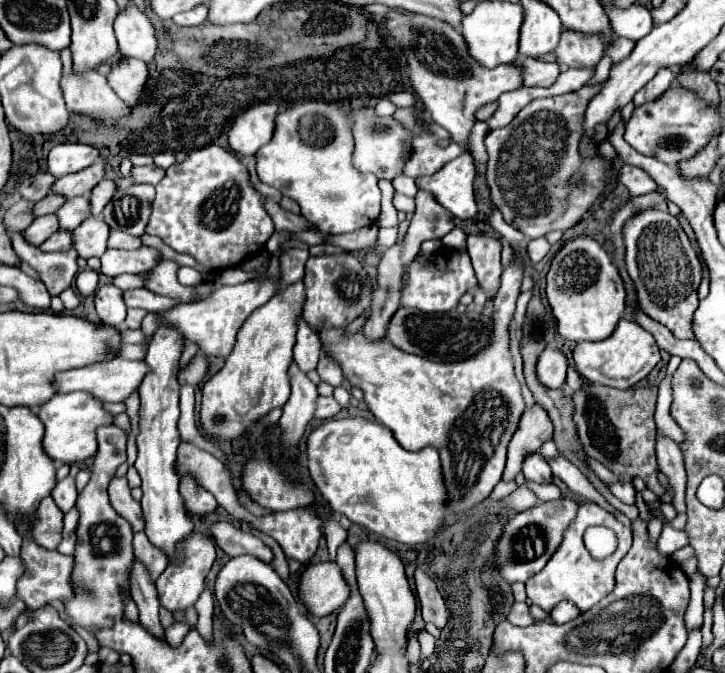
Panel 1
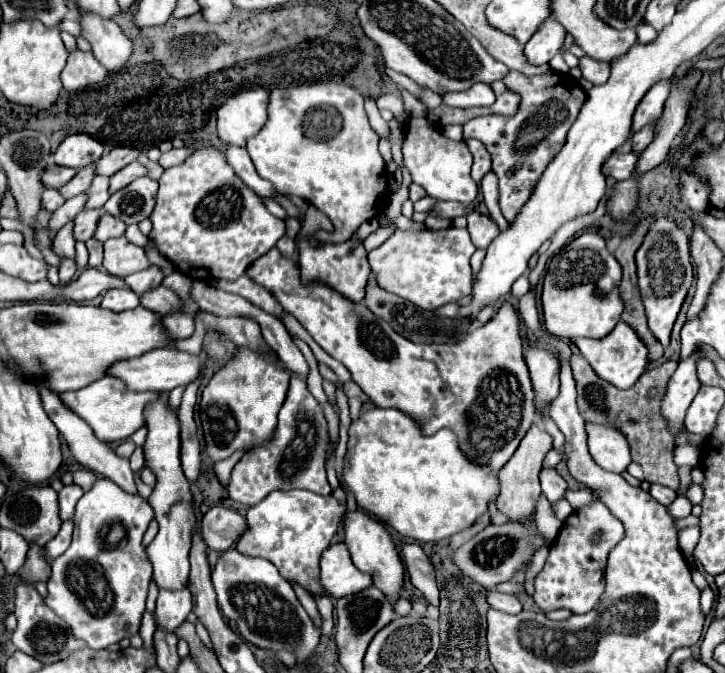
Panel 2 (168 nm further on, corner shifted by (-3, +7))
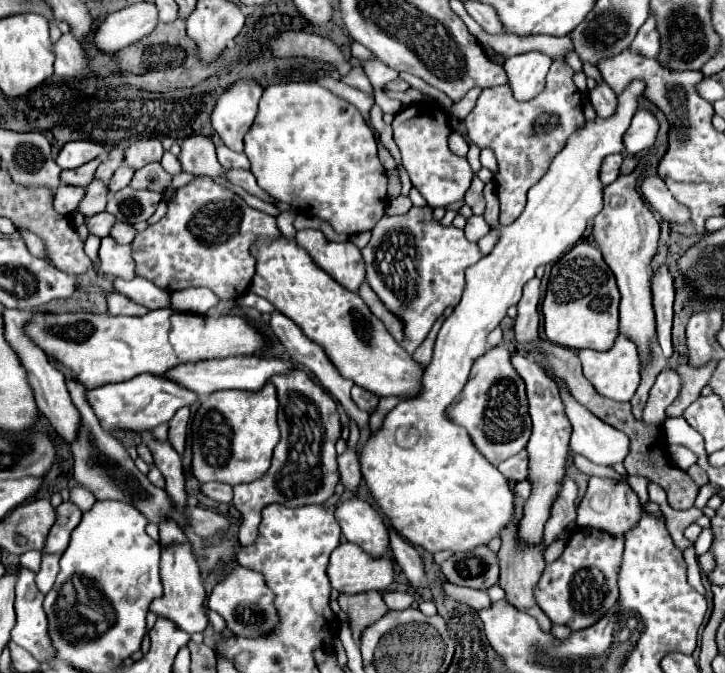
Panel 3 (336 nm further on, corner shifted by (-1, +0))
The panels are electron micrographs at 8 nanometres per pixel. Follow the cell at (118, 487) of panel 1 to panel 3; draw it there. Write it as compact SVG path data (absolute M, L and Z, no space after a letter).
M3 309L3 327L5 327L5 339L7 343L11 345L11 349L17 353L21 365L25 367L27 371L27 381L33 389L33 395L35 395L35 401L37 401L37 407L39 411L51 421L53 429L67 441L67 443L73 443L75 441L75 435L77 435L77 429L79 429L79 413L69 397L69 391L67 391L67 385L65 385L65 377L57 371L57 369L51 369L51 363L47 361L47 355L43 349L39 349L31 337L27 337L25 333L25 325L33 319L33 311L21 311L21 309Z

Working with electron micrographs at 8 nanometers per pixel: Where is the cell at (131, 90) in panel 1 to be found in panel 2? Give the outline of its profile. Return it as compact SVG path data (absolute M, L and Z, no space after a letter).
M95 14L81 16L83 36L93 46L93 56L105 66L107 72L121 70L133 54L133 42L113 20L101 20Z

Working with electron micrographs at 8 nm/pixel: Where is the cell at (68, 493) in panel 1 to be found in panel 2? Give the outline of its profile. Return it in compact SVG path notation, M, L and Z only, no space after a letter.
M77 484L63 486L63 490L59 492L59 514L61 514L61 520L67 520L67 518L73 516L75 504L77 504L77 500L81 496L83 496L83 490Z

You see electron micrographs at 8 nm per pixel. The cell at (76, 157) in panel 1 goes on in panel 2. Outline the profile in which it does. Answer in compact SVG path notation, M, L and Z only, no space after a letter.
M73 134L67 136L59 148L53 154L55 164L59 166L69 166L69 168L85 168L89 164L93 164L95 160L101 158L103 154L103 144L99 144L93 136L89 134Z

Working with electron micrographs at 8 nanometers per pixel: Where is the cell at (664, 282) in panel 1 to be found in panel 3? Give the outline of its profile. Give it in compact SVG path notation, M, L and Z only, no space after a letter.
M661 265L659 273L655 273L653 277L653 307L655 307L655 317L657 317L657 337L659 337L659 345L665 357L673 355L673 343L671 343L673 299L675 299L673 275L665 265Z

